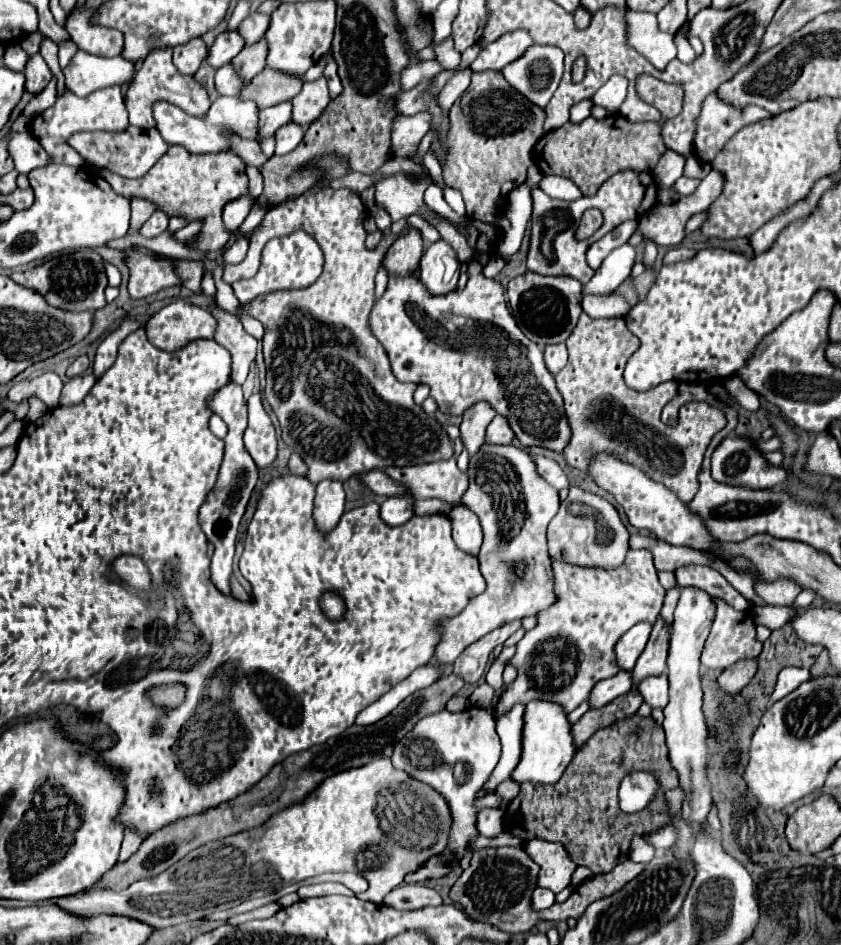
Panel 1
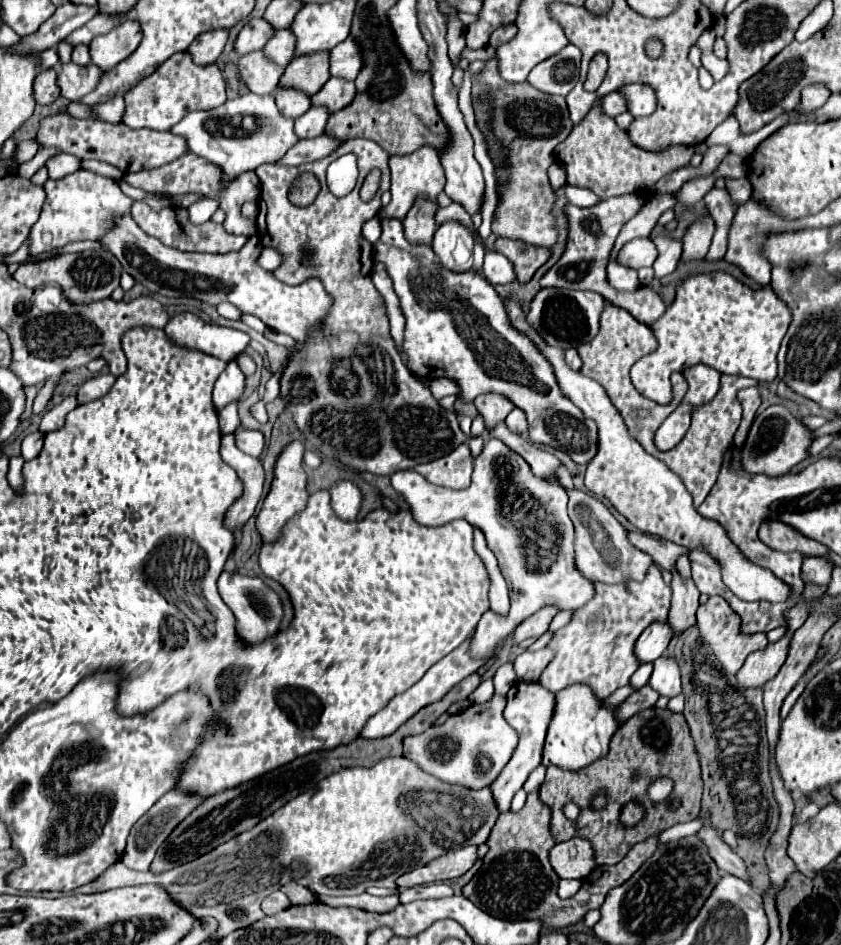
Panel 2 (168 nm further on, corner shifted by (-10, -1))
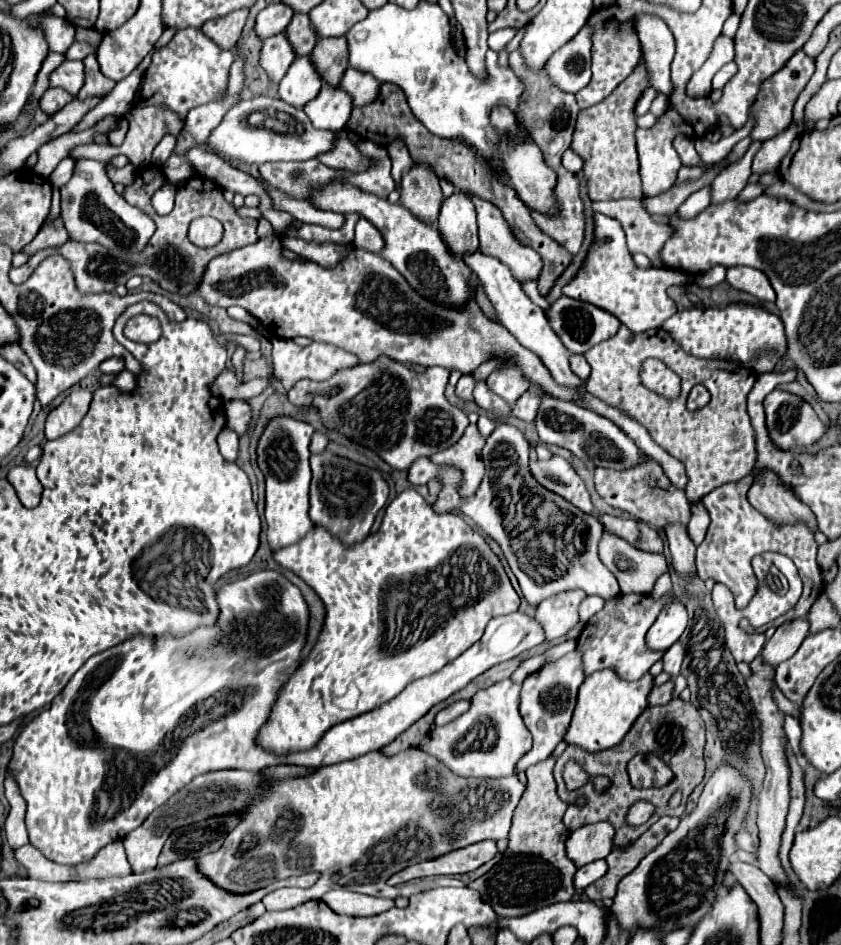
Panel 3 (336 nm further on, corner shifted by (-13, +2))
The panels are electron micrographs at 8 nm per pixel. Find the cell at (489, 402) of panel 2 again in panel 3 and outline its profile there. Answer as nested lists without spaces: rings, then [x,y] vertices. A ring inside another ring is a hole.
[[[498,368],[498,370],[494,370],[488,376],[486,384],[496,396],[506,400],[510,406],[514,406],[516,400],[524,394],[524,390],[530,388],[530,382],[516,368]]]

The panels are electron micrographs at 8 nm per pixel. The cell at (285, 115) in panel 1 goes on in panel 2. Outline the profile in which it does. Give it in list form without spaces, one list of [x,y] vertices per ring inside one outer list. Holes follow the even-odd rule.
[[[277,89],[275,91],[277,107],[287,117],[301,117],[311,107],[311,97],[299,89]]]

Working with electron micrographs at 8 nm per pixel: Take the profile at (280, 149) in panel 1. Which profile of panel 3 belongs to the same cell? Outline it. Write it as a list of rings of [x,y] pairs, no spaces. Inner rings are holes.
[[[324,84],[320,94],[304,106],[304,112],[316,128],[342,130],[352,112],[352,98],[340,86]]]

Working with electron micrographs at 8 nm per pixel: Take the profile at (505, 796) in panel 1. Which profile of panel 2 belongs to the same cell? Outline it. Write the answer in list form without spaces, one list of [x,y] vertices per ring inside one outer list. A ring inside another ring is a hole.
[[[539,765],[539,767],[529,775],[529,779],[525,781],[523,789],[525,789],[527,793],[531,793],[531,791],[539,789],[539,785],[541,785],[541,781],[543,781],[543,779],[545,779],[545,765]]]

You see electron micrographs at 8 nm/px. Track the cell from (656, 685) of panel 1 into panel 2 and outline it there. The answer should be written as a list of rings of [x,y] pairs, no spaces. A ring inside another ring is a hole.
[[[659,657],[655,661],[649,685],[665,697],[675,697],[681,693],[681,675],[673,657]]]

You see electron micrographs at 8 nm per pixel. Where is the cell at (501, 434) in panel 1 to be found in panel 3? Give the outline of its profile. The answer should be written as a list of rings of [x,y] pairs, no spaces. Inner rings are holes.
[[[524,392],[524,394],[518,398],[512,414],[514,414],[516,418],[524,420],[524,422],[532,422],[532,420],[536,418],[536,406],[538,406],[538,404],[540,404],[540,398],[536,398],[536,394]]]

